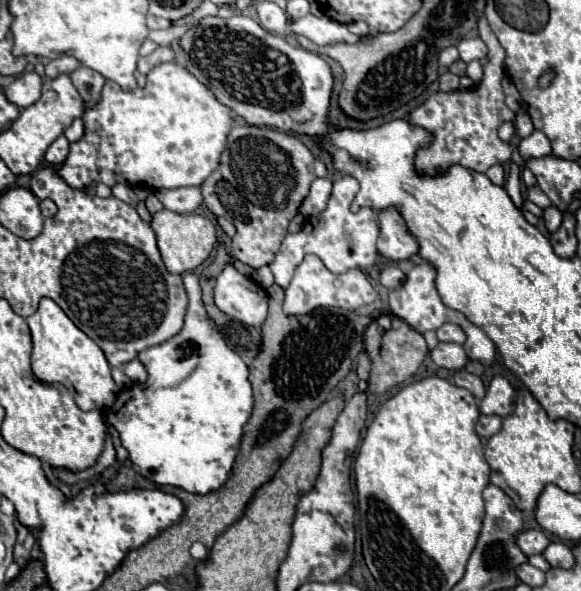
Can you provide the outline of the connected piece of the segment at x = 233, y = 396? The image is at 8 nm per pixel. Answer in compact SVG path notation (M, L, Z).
M183 273L181 277L189 295L185 325L169 341L139 353L139 361L145 365L149 377L139 389L125 389L119 393L111 407L113 415L109 421L119 431L121 443L129 451L129 461L145 479L157 485L171 485L189 493L205 495L219 489L229 477L239 451L243 425L253 409L253 393L247 363L225 345L223 335L205 313L197 275Z

